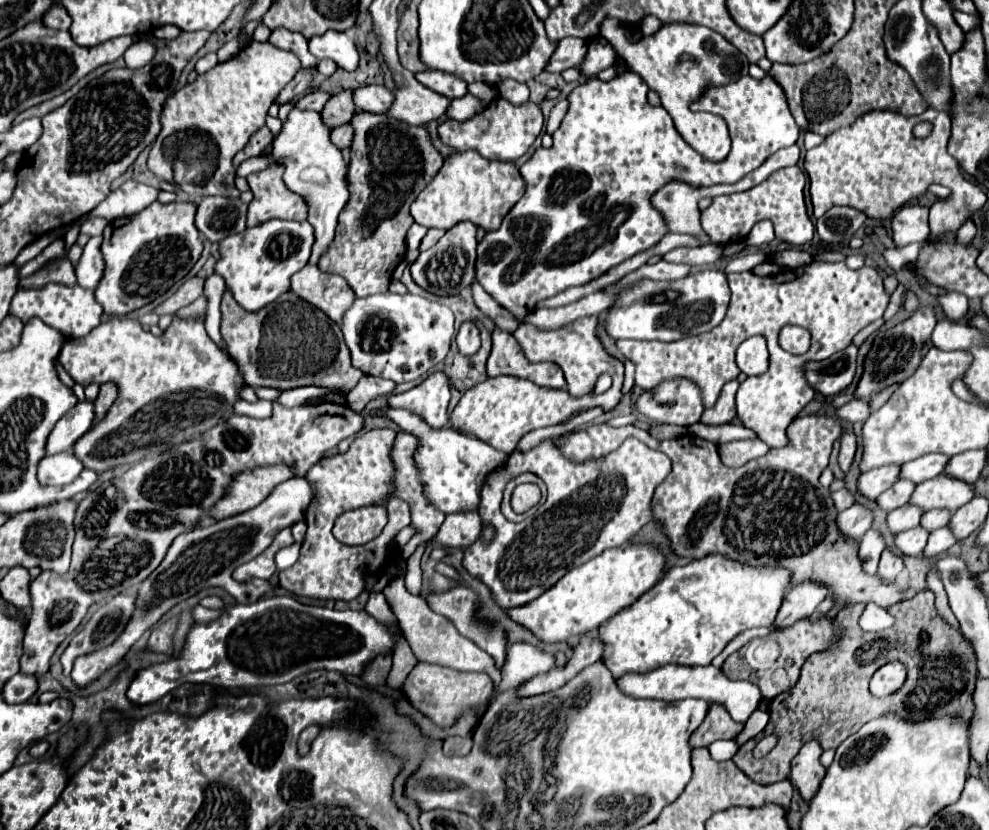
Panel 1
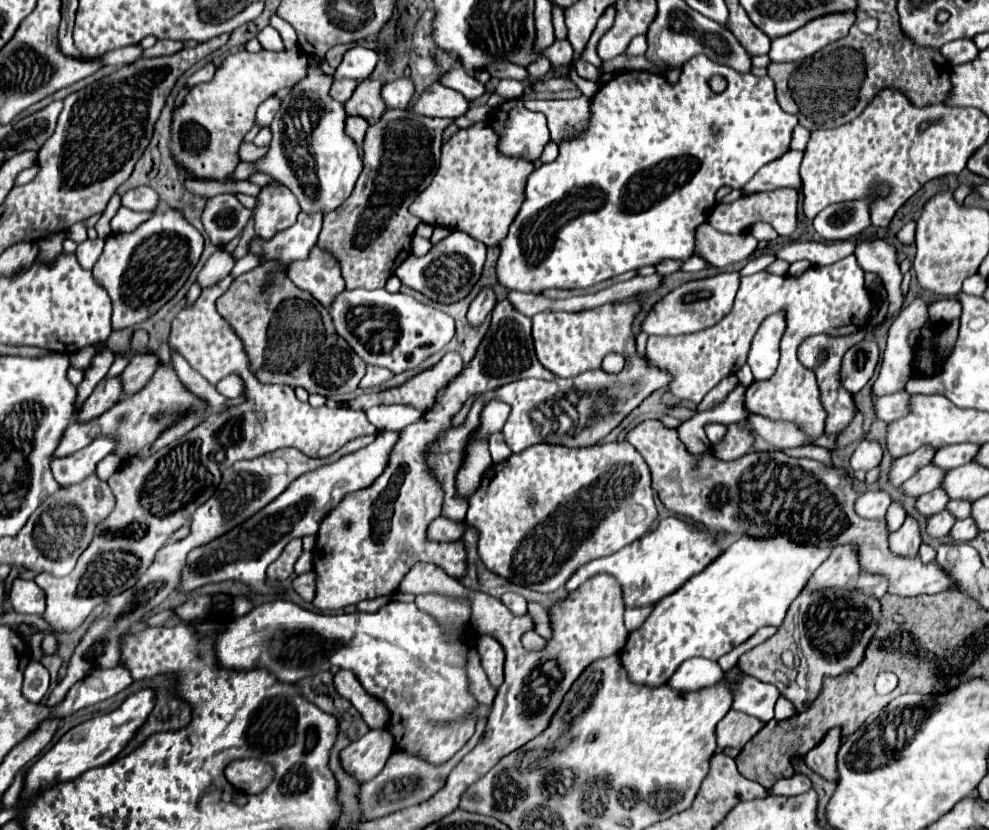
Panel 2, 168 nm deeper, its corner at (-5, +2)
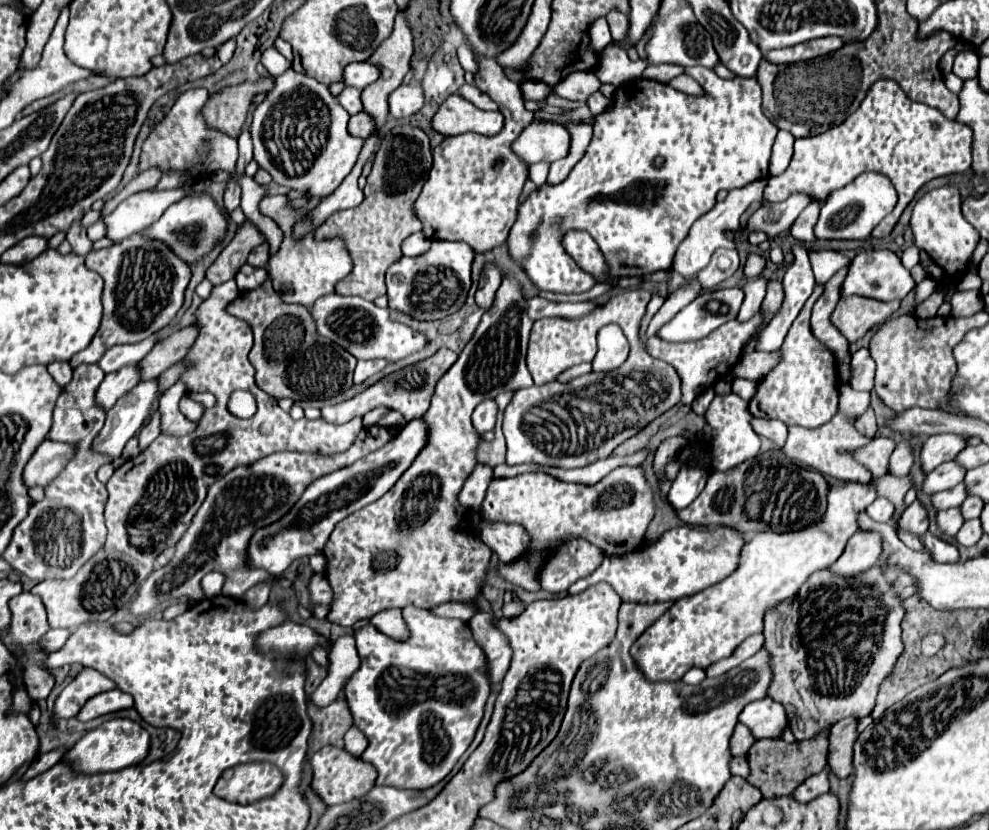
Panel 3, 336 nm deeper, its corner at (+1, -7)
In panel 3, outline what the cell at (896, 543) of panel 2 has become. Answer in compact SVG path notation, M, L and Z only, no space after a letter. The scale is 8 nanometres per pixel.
M917 499L913 501L905 513L901 515L901 527L905 527L907 531L915 533L915 535L923 535L927 529L929 529L929 513L927 509L923 507L923 503Z

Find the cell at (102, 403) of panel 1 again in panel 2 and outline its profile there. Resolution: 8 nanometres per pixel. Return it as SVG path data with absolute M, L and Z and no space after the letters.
M157 354L133 356L127 364L127 368L119 376L121 384L123 384L123 394L121 396L131 396L131 394L139 392L149 382L149 376L153 376L157 364L159 364Z

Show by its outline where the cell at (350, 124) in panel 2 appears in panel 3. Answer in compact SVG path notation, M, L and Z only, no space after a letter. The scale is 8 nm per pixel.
M357 113L349 119L349 133L353 137L361 137L361 139L367 139L375 133L375 121L369 113Z

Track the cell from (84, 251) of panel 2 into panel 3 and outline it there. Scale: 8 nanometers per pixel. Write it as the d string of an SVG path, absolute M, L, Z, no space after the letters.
M75 221L69 231L67 231L67 241L71 243L73 247L73 253L81 253L81 255L87 255L91 251L91 241L87 239L87 233L85 229L81 227L81 221Z

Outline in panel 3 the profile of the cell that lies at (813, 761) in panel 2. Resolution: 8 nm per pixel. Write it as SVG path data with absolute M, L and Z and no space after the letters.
M845 717L843 721L835 723L829 731L827 763L831 765L837 777L849 777L853 771L853 745L859 735L857 721L857 717Z

